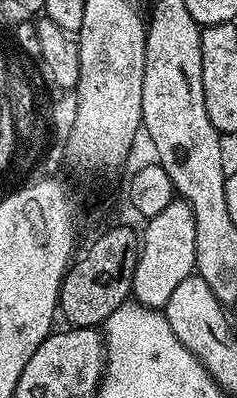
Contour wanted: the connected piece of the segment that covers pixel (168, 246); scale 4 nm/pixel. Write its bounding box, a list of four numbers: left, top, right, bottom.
[130,199,196,308]

